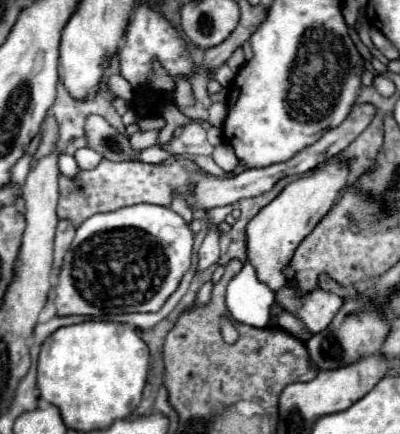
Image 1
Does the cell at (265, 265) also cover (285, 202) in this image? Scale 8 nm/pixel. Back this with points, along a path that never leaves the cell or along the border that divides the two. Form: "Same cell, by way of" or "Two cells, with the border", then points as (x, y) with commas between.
Same cell, by way of (278, 234)

